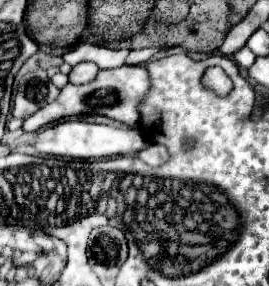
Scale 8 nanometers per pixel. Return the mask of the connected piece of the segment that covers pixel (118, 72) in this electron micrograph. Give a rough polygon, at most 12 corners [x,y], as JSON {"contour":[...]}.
{"contour":[[144,66],[100,70],[66,84],[24,120],[36,132],[60,118],[100,114],[136,126],[150,82]]}

